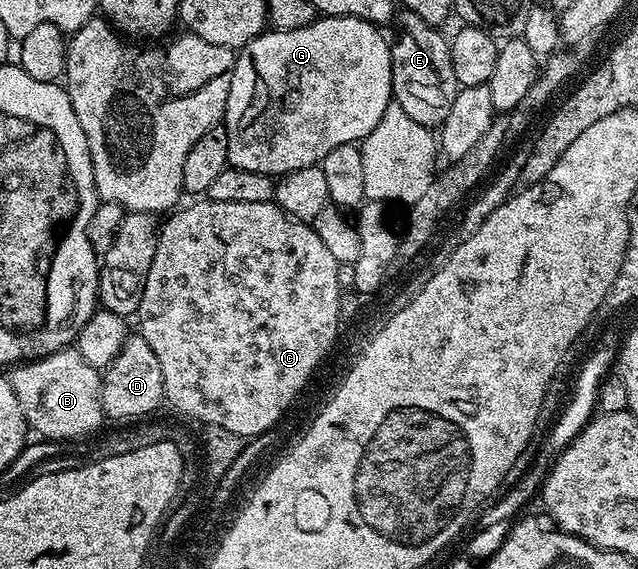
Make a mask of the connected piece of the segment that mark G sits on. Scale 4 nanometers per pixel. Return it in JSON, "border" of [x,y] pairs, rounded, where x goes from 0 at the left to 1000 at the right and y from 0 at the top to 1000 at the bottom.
{"border":[[[498,28],[497,35],[487,39],[481,47],[469,47],[462,54],[444,54],[442,51],[428,51],[408,58],[393,76],[387,76],[370,95],[371,109],[362,132],[362,160],[356,167],[356,188],[350,218],[356,230],[356,272],[359,274],[359,290],[367,297],[381,301],[406,301],[417,304],[420,311],[429,315],[456,301],[469,301],[475,293],[502,290],[505,279],[513,272],[513,265],[524,258],[538,258],[571,248],[582,230],[600,209],[607,188],[616,178],[616,88],[613,84],[611,67],[602,65],[599,53],[569,33],[555,30],[513,30]]]}

